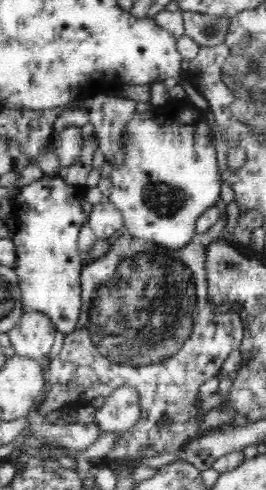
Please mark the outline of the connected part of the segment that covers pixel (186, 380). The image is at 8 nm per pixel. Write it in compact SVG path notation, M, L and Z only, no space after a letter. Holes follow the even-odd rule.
M215 225L211 230L205 233L196 233L191 240L191 244L187 244L182 248L165 248L159 244L148 243L147 240L134 239L131 235L125 233L119 234L111 240L110 250L102 257L91 261L91 263L83 264L80 273L80 284L82 289L81 311L77 320L77 325L71 333L65 334L65 339L61 350L57 357L50 360L49 367L43 368L43 377L45 383L49 385L49 390L45 400L37 404L37 411L42 416L49 415L53 411L66 406L77 407L80 404L89 403L91 399L97 396L108 396L114 389L118 387L129 385L139 392L140 403L142 406L141 417L139 421L128 430L125 430L116 441L113 449L107 453L107 458L111 461L133 460L137 461L144 457L153 457L161 455L162 453L173 453L178 451L185 441L193 440L199 433L199 409L201 409L201 401L197 403L197 395L199 395L199 387L217 376L219 369L223 366L229 353L234 349L240 349L241 342L244 338L245 328L241 321L241 316L237 311L228 311L226 313L216 313L213 302L208 299L208 281L205 275L205 255L207 245L211 245L213 241L226 236L226 231L223 227ZM161 419L169 419L168 425L161 427L159 421Z

